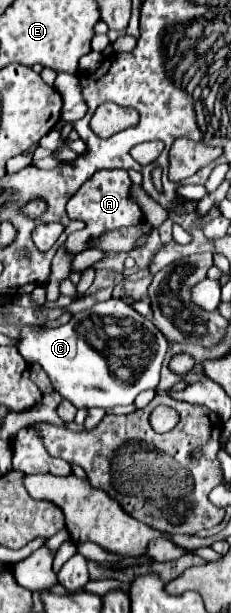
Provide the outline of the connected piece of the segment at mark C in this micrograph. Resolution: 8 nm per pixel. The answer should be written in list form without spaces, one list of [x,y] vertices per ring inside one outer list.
[[[108,299],[96,303],[92,309],[74,313],[68,323],[58,327],[22,325],[18,335],[18,353],[24,357],[24,361],[28,365],[40,365],[52,381],[54,391],[60,393],[62,399],[70,401],[76,409],[110,409],[116,405],[132,405],[138,393],[146,389],[156,389],[166,349],[168,341],[162,335],[162,331],[154,327],[150,319],[138,315],[128,303],[116,299]]]

